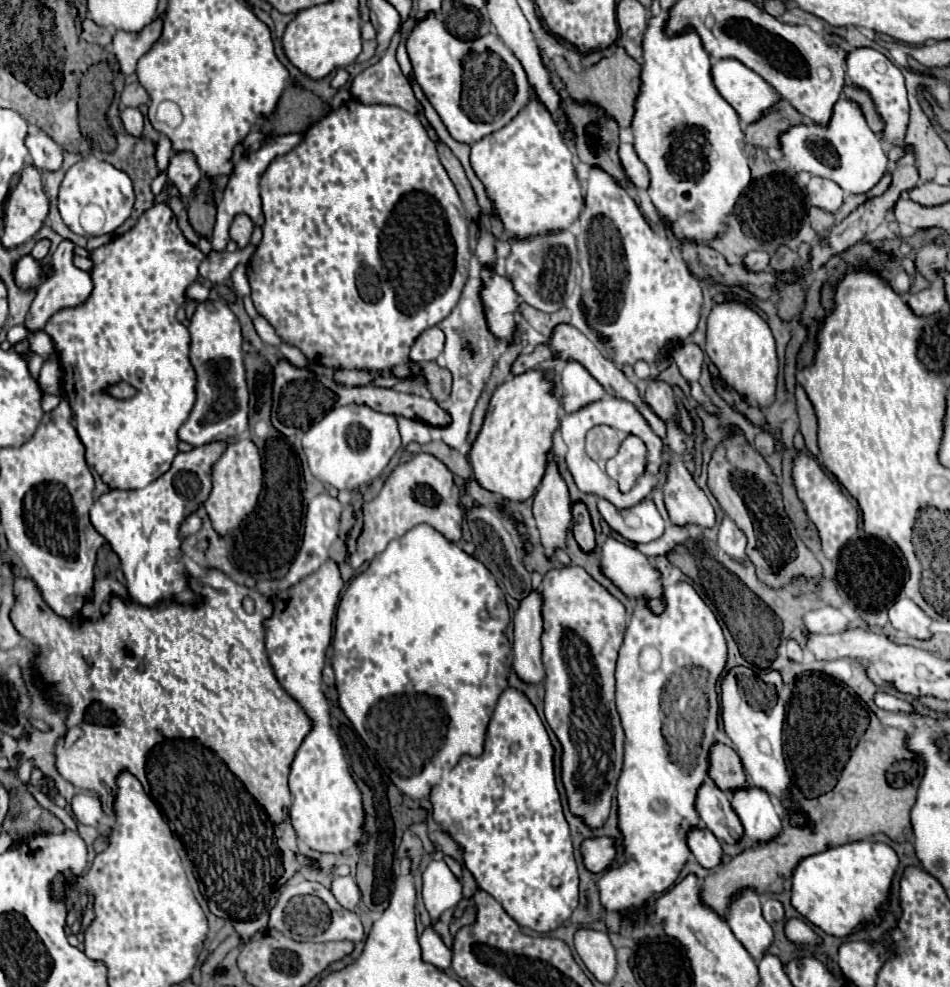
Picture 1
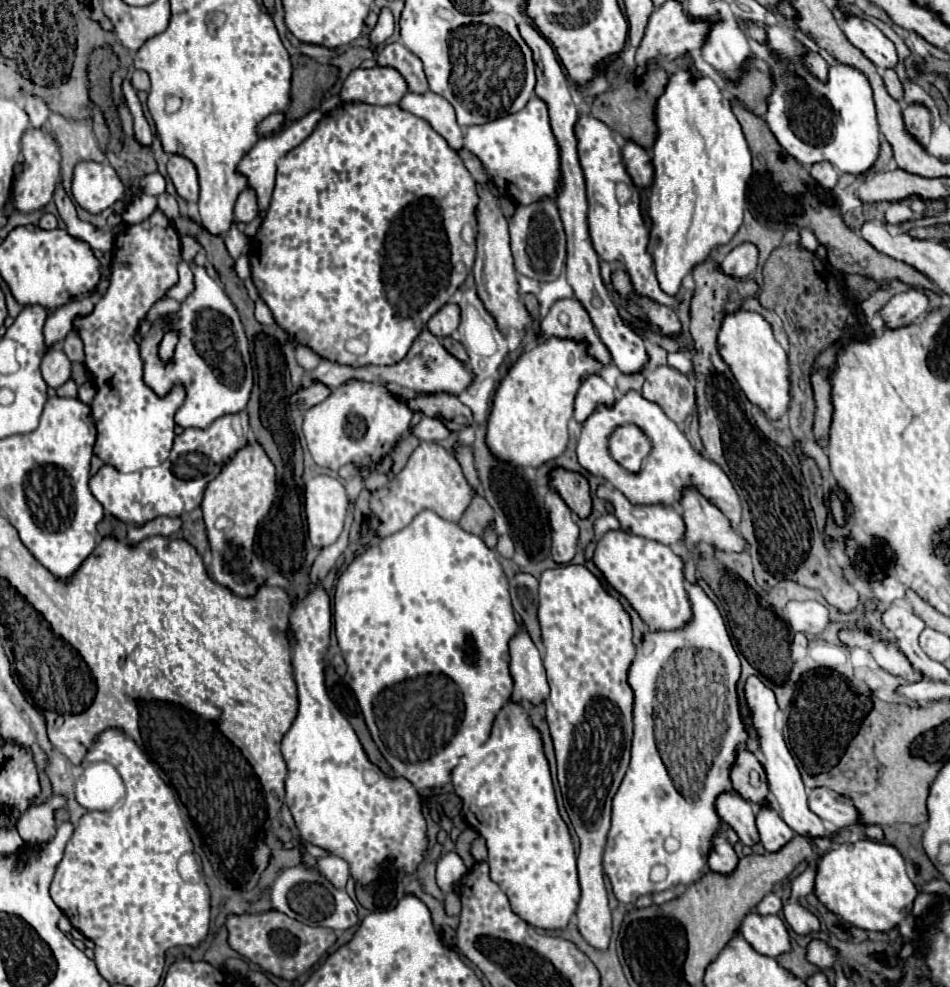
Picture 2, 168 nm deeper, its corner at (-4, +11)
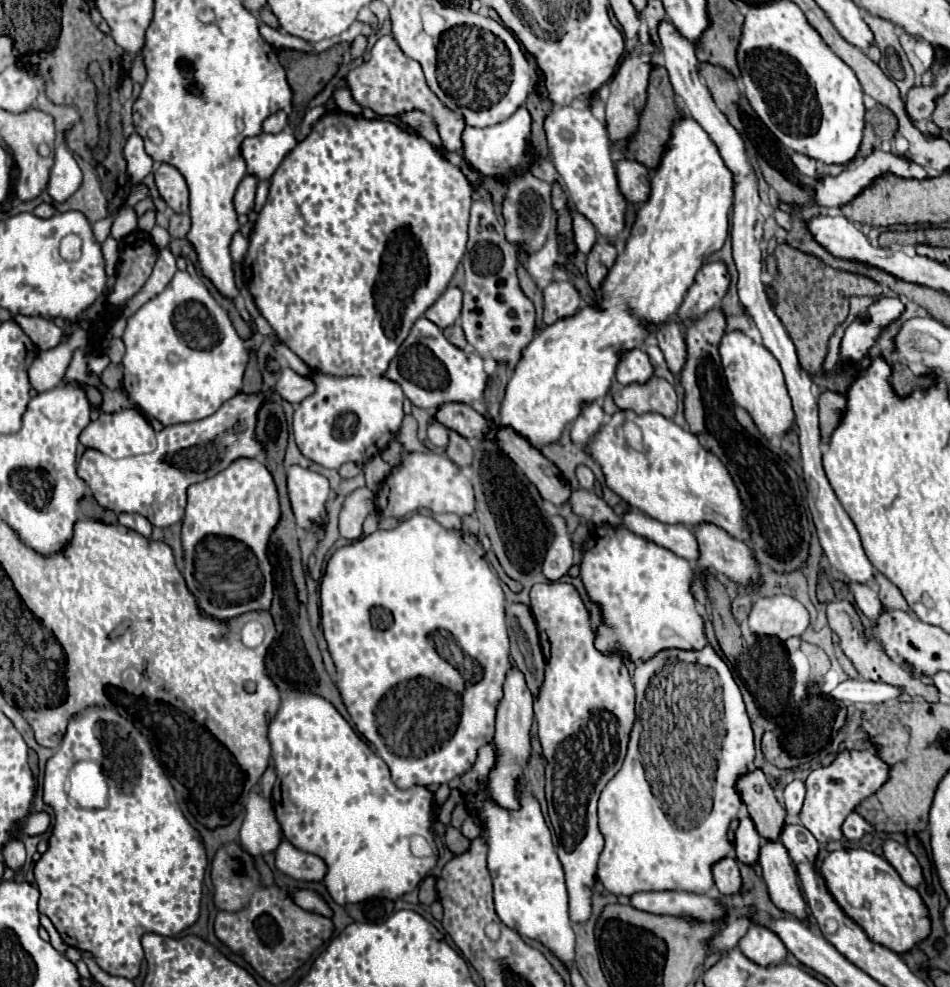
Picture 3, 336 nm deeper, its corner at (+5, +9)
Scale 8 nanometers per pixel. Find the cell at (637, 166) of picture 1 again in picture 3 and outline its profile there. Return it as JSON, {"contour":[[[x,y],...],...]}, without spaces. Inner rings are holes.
{"contour":[[[620,159],[616,163],[616,175],[618,175],[618,187],[628,201],[644,203],[648,199],[650,171],[642,163],[634,159]]]}

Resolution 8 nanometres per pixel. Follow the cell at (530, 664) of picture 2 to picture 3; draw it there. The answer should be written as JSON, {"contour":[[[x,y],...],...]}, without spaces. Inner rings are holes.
{"contour":[[[512,665],[506,673],[504,697],[498,705],[498,715],[496,715],[494,745],[496,745],[496,753],[498,753],[498,763],[488,777],[488,789],[490,789],[492,799],[506,809],[520,807],[518,799],[516,799],[516,785],[518,785],[518,779],[522,777],[524,763],[530,755],[530,725],[534,719],[532,701],[534,701],[532,691],[528,689],[528,685],[524,681],[524,673],[520,673],[520,669],[516,669],[516,665]]]}

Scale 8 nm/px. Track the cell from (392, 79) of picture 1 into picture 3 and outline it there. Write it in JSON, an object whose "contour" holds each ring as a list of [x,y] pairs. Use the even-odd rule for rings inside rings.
{"contour":[[[348,87],[336,89],[334,95],[332,95],[332,99],[334,99],[334,105],[336,105],[340,111],[344,111],[344,113],[352,113],[352,115],[360,115],[360,113],[362,113],[362,105],[354,101],[352,91],[350,91]]]}

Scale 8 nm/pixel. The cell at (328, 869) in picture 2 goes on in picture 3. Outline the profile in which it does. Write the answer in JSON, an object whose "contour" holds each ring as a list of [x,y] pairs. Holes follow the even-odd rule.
{"contour":[[[282,841],[276,849],[276,867],[294,877],[294,879],[302,879],[302,881],[322,881],[326,877],[326,863],[306,851],[296,849],[292,843]]]}

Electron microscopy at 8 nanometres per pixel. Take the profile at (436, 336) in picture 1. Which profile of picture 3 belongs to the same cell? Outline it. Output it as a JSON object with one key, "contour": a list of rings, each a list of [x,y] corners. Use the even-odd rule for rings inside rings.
{"contour":[[[448,287],[438,297],[438,301],[424,313],[424,317],[428,317],[440,329],[446,329],[456,323],[460,309],[462,309],[462,291],[456,287]]]}

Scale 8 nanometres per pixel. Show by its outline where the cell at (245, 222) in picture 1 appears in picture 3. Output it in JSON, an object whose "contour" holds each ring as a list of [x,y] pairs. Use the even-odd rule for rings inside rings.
{"contour":[[[246,175],[242,179],[242,183],[238,185],[236,189],[236,195],[234,195],[234,209],[238,215],[246,215],[252,211],[254,207],[254,193],[256,193],[256,177],[252,175]]]}

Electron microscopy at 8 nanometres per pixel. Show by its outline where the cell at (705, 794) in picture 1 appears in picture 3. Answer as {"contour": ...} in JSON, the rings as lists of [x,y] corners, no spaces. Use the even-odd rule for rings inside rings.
{"contour":[[[742,817],[740,825],[736,829],[736,841],[734,841],[738,861],[754,863],[758,859],[760,845],[762,845],[762,837],[758,835],[754,821],[750,817]]]}

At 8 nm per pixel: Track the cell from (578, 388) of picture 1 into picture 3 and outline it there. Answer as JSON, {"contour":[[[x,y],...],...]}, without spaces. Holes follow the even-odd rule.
{"contour":[[[596,401],[584,403],[580,417],[576,417],[576,421],[572,423],[572,431],[570,431],[572,441],[588,445],[590,437],[602,427],[602,423],[604,423],[602,407]]]}

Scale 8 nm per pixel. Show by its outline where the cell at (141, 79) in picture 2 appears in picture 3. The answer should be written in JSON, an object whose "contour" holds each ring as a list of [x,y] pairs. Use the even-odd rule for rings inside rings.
{"contour":[[[136,57],[134,59],[134,65],[132,65],[132,69],[130,69],[130,79],[134,81],[134,83],[144,83],[144,79],[146,79],[146,69],[144,69],[144,63],[142,63],[142,59],[140,57]]]}

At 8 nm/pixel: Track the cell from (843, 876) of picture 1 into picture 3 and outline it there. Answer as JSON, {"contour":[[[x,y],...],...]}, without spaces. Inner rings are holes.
{"contour":[[[844,847],[828,853],[820,873],[834,901],[864,929],[870,941],[904,953],[930,933],[928,911],[918,891],[908,887],[884,857],[862,847]]]}

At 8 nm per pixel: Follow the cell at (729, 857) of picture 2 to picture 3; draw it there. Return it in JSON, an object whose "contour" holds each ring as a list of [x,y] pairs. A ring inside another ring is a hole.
{"contour":[[[724,857],[720,861],[716,861],[712,865],[712,875],[714,875],[714,883],[718,887],[718,891],[722,895],[736,895],[740,891],[740,871],[738,871],[738,865],[732,857]]]}

